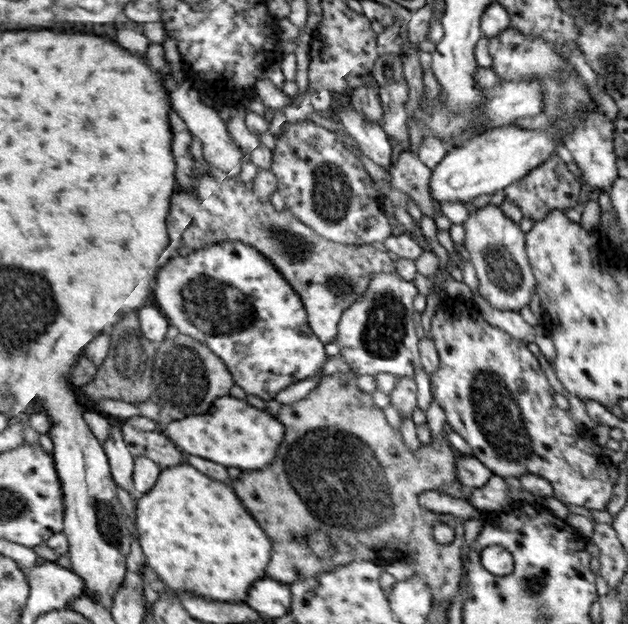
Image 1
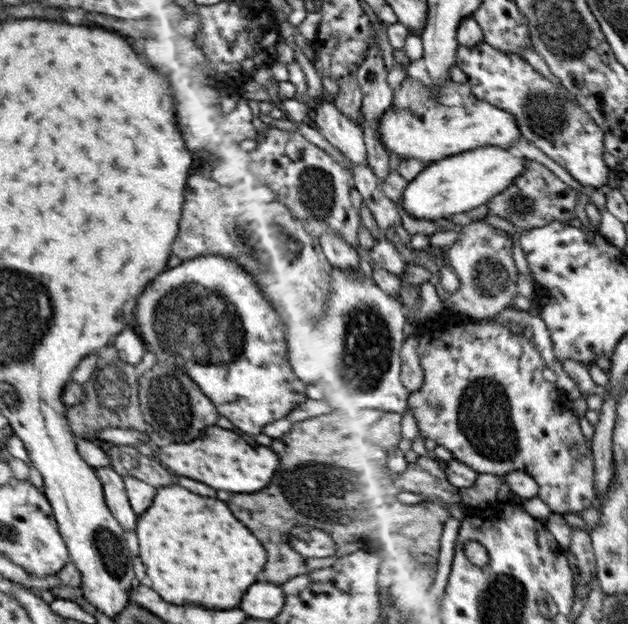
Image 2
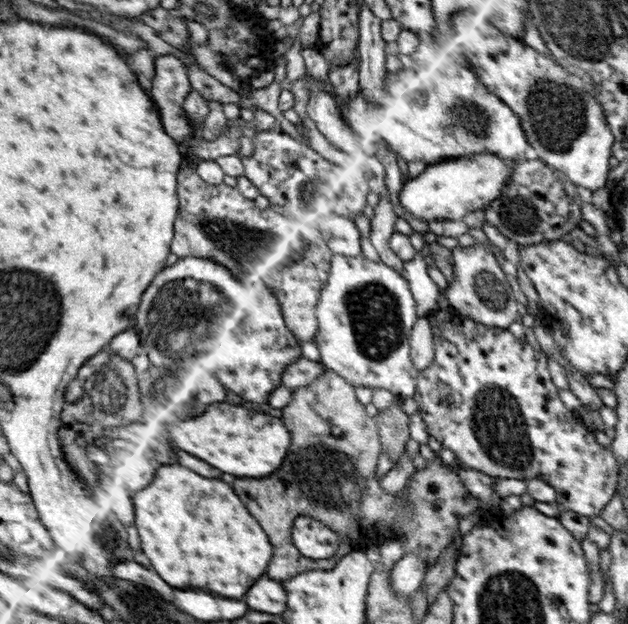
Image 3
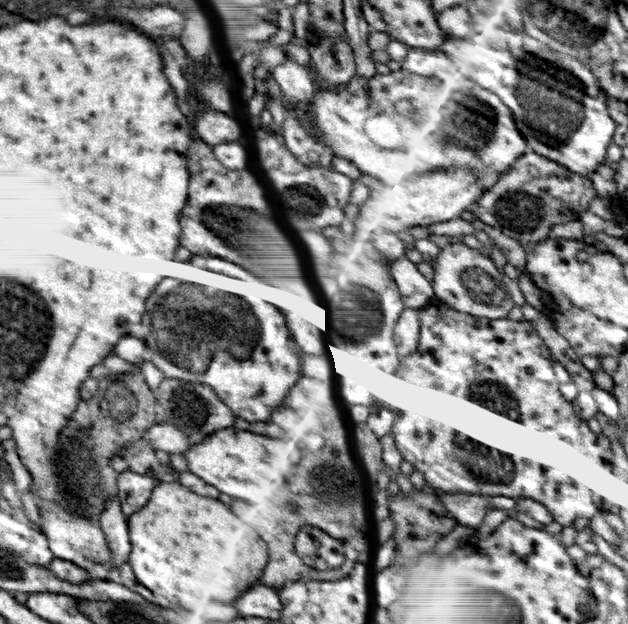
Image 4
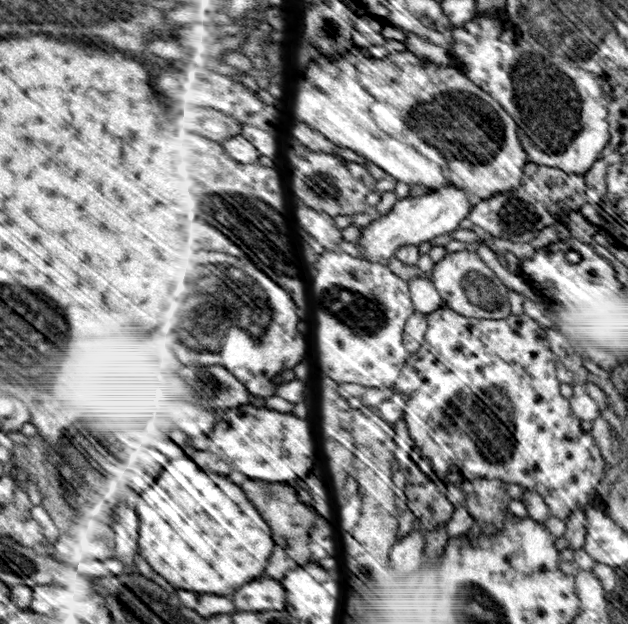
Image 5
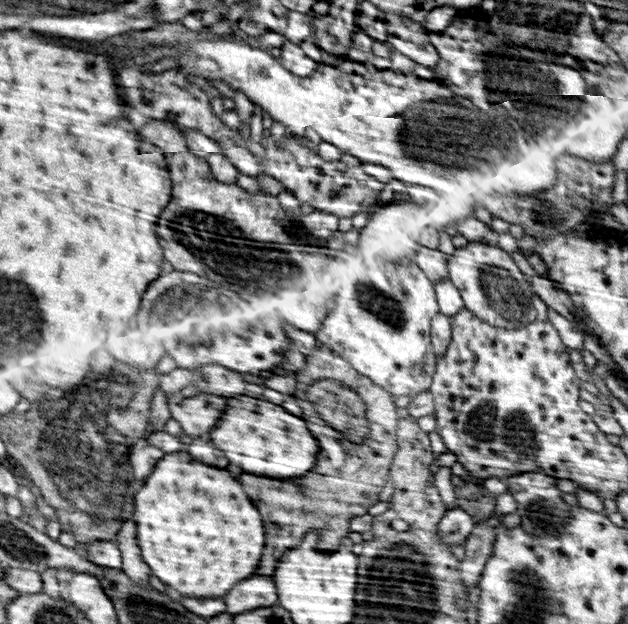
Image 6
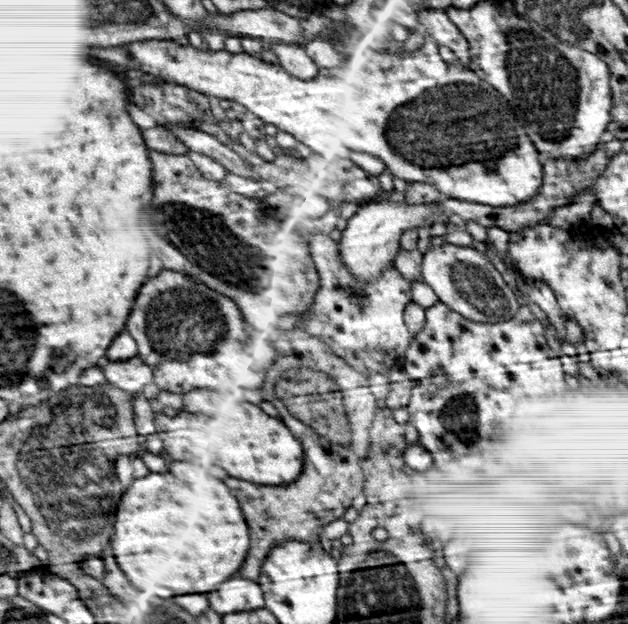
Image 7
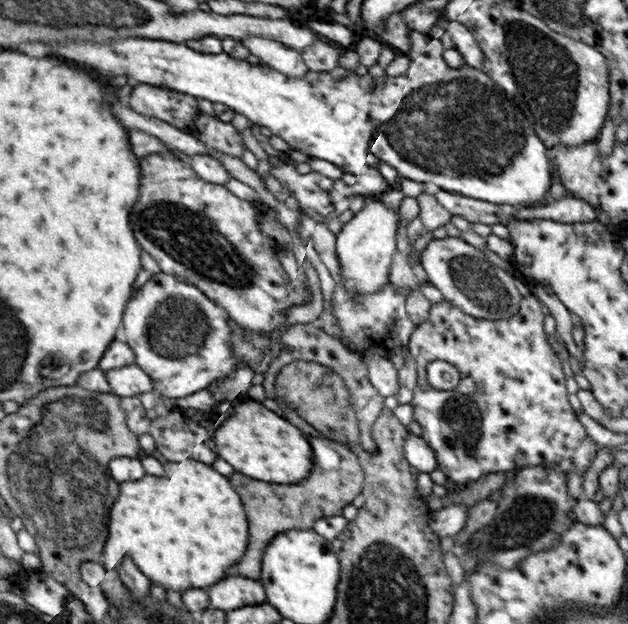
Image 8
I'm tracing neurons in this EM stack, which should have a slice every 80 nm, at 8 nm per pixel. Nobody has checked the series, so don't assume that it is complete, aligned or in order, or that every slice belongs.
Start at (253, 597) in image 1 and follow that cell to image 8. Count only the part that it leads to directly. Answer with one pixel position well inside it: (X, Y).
(234, 593)

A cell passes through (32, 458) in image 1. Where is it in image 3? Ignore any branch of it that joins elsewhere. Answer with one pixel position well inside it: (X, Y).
(2, 510)

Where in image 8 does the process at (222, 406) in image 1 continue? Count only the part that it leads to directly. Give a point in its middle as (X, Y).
(258, 444)

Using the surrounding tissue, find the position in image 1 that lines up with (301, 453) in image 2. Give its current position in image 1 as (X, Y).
(312, 420)

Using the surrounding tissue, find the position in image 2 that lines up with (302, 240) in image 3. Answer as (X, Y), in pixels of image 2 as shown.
(299, 245)

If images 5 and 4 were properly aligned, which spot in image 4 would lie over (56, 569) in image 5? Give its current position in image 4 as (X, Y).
(47, 572)

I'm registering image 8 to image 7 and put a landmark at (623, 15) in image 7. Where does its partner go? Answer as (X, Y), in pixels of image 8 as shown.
(627, 12)

